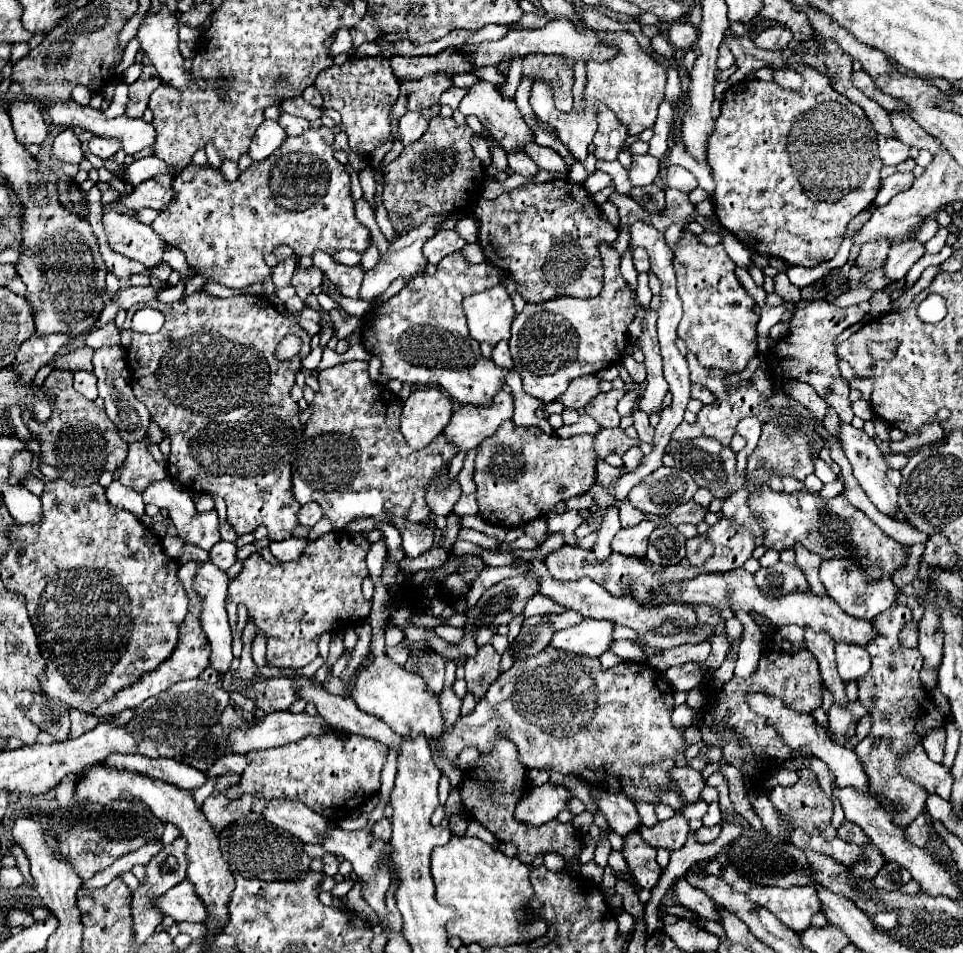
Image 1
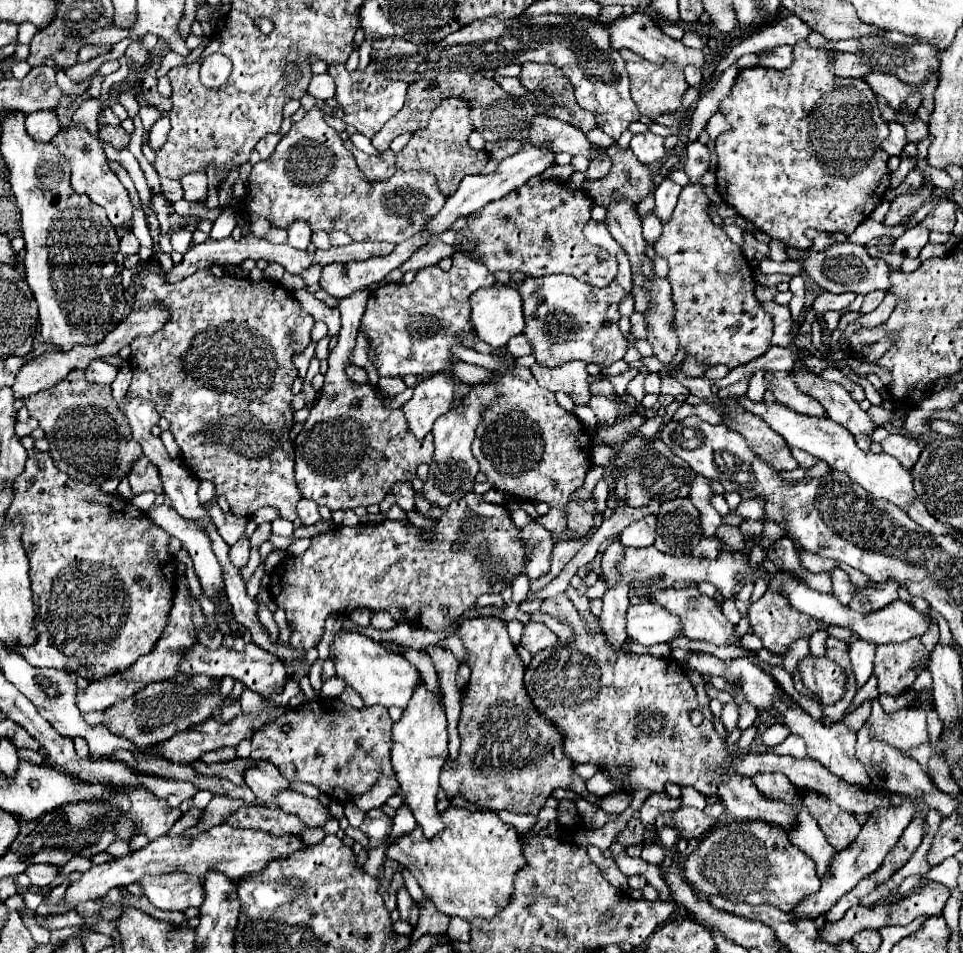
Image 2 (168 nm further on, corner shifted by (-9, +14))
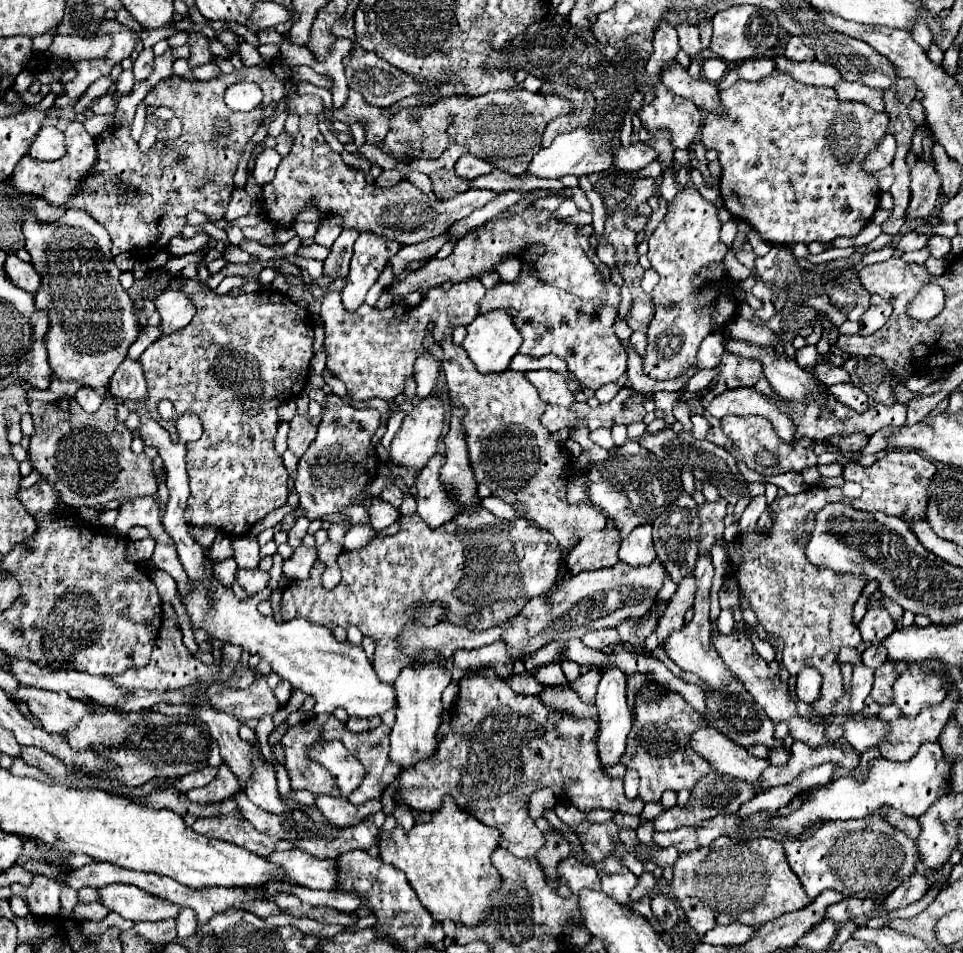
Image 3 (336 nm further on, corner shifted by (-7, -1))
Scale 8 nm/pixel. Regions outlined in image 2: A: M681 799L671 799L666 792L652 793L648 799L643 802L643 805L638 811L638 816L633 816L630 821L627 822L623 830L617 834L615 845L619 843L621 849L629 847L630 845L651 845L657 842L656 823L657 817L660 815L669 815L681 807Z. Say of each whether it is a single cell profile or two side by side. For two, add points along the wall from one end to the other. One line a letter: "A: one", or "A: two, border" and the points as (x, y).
A: two, border (638, 815), (644, 827), (641, 844)

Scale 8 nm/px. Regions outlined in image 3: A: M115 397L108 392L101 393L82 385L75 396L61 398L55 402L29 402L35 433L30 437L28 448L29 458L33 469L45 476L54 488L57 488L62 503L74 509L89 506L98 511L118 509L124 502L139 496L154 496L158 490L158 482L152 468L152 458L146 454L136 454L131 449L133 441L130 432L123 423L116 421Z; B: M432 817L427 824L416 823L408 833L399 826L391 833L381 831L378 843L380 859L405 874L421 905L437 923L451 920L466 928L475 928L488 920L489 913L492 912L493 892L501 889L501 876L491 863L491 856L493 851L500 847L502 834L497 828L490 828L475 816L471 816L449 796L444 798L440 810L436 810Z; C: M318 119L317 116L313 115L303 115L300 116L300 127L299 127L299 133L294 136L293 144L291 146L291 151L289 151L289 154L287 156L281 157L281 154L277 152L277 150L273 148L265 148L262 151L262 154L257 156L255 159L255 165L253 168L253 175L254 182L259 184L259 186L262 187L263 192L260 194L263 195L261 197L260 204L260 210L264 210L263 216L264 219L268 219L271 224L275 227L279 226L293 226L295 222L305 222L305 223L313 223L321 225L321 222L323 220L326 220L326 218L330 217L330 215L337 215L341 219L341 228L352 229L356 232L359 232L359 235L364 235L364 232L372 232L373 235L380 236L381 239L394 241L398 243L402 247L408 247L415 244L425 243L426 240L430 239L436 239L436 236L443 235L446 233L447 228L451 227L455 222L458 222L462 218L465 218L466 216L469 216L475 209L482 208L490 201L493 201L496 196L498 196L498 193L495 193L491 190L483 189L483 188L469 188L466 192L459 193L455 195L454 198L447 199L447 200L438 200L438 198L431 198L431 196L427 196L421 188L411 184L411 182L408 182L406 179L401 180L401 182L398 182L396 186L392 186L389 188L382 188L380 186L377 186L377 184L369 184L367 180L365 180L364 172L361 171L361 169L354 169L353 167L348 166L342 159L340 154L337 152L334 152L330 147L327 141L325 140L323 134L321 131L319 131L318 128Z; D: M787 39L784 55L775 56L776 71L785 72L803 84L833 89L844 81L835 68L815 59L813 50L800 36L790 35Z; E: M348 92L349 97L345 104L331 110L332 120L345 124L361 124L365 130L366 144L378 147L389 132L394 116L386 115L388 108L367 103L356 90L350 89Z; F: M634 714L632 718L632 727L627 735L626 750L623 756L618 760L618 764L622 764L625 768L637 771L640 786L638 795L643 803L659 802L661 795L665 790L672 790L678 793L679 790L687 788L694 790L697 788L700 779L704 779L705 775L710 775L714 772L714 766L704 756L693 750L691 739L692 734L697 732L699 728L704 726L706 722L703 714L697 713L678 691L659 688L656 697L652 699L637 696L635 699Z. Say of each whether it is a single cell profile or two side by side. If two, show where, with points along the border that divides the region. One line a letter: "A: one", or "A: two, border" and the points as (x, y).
A: two, border (109, 394), (91, 412), (86, 411), (76, 401), (75, 396)
B: one
C: two, border (282, 157), (274, 176), (261, 186)
D: two, border (784, 55), (786, 59), (794, 62), (815, 60)
E: one
F: one

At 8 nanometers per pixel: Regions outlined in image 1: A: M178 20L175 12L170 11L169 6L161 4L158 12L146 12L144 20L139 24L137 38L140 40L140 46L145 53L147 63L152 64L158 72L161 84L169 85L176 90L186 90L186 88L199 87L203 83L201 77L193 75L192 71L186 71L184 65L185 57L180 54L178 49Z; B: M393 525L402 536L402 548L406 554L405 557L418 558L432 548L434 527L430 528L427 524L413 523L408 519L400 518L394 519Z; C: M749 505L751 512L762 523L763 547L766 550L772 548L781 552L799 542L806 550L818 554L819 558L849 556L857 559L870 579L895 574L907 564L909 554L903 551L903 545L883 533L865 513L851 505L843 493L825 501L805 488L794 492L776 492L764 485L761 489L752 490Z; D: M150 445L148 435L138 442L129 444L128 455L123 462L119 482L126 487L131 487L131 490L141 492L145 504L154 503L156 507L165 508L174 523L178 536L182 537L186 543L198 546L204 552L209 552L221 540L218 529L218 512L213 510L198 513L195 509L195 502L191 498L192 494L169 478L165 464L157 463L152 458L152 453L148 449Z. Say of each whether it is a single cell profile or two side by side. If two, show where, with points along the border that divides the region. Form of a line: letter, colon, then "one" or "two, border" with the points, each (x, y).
A: one
B: one
C: one
D: two, border (168, 478), (153, 481), (141, 492)

